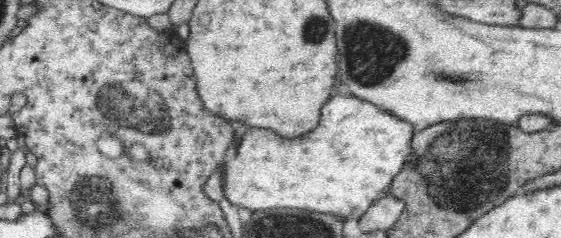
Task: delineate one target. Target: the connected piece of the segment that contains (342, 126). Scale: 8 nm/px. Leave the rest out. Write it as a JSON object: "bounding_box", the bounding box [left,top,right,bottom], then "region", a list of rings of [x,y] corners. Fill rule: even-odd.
{"bounding_box":[220,93,414,220],"region":[[[338,93],[326,100],[320,110],[318,124],[297,137],[283,137],[270,129],[250,127],[242,136],[236,157],[220,164],[221,191],[230,204],[252,211],[267,208],[293,208],[334,213],[344,220],[360,218],[374,200],[382,198],[390,178],[400,170],[408,154],[408,140],[414,130],[408,123],[398,120],[383,110],[355,96]]]}

